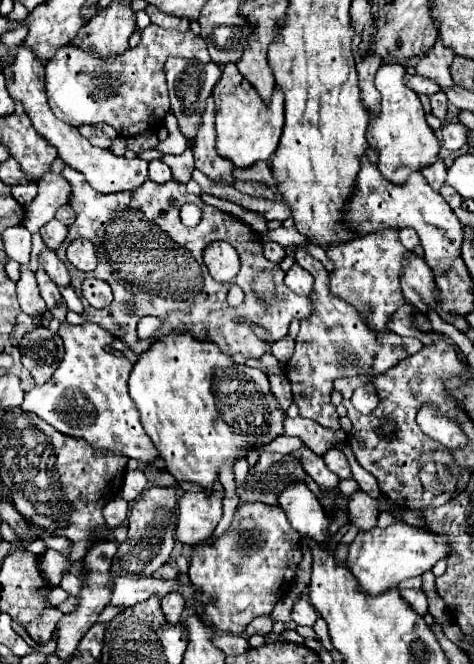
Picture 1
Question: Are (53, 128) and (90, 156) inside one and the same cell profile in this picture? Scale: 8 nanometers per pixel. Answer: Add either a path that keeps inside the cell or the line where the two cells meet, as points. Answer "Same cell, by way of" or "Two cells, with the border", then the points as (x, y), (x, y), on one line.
Same cell, by way of (75, 158)

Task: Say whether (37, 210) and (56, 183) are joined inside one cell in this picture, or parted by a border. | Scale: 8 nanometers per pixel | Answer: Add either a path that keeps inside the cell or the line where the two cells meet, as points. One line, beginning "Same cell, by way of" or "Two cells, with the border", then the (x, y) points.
Same cell, by way of (46, 197)

